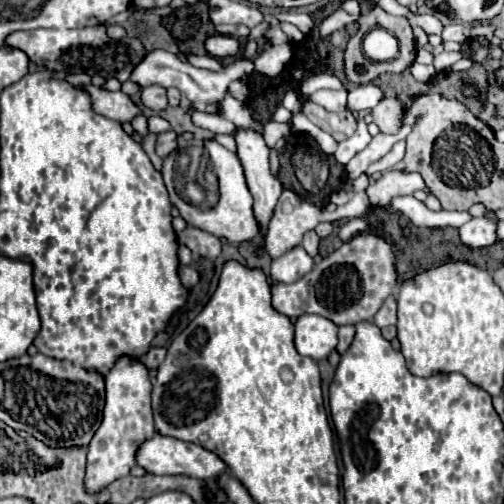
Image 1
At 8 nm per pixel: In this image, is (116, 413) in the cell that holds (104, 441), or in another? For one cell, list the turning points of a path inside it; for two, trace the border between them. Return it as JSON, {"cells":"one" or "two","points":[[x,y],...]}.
{"cells":"one","points":[[109,416]]}

